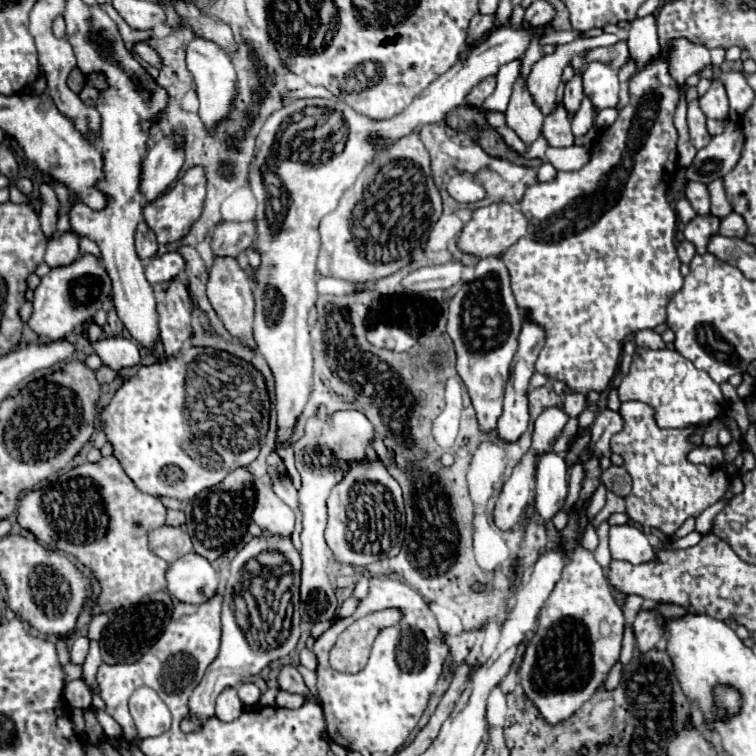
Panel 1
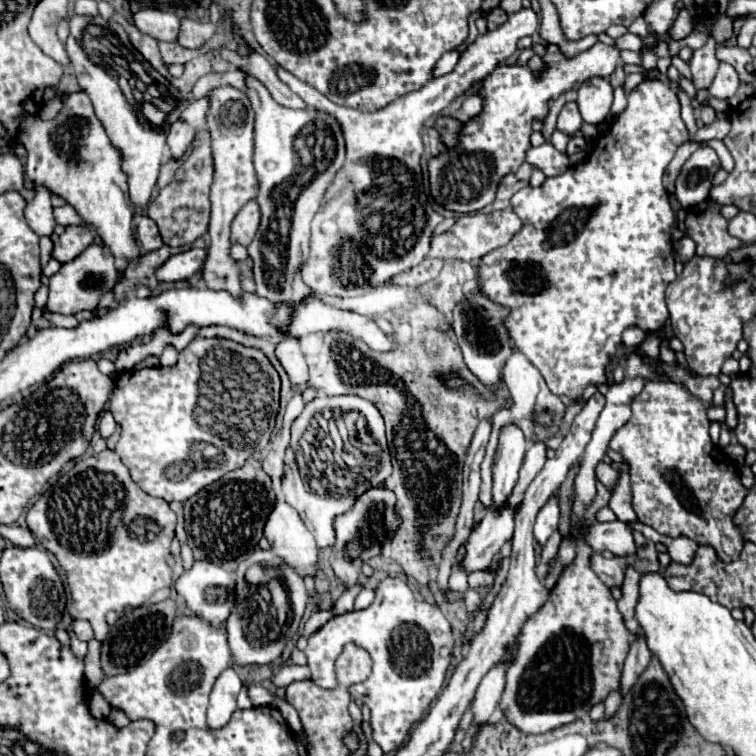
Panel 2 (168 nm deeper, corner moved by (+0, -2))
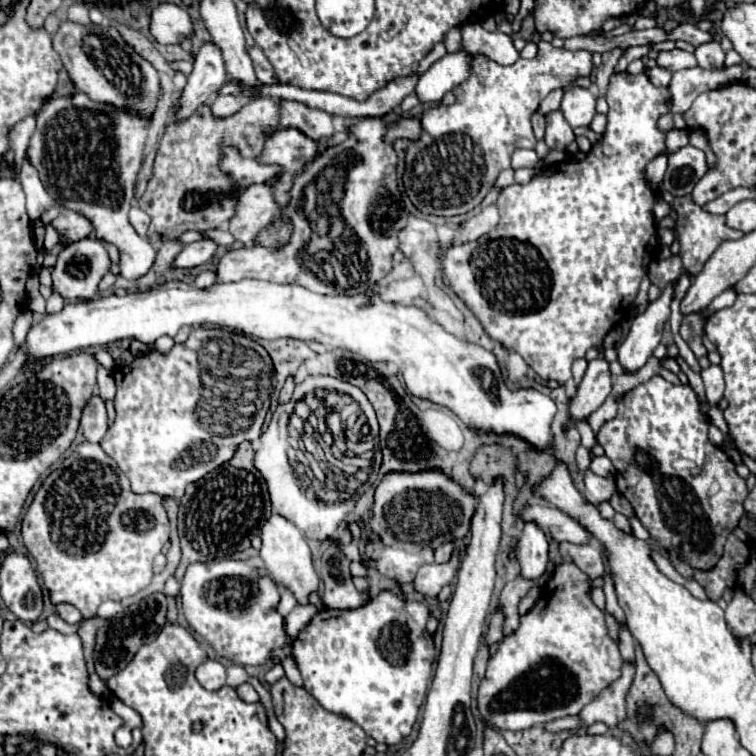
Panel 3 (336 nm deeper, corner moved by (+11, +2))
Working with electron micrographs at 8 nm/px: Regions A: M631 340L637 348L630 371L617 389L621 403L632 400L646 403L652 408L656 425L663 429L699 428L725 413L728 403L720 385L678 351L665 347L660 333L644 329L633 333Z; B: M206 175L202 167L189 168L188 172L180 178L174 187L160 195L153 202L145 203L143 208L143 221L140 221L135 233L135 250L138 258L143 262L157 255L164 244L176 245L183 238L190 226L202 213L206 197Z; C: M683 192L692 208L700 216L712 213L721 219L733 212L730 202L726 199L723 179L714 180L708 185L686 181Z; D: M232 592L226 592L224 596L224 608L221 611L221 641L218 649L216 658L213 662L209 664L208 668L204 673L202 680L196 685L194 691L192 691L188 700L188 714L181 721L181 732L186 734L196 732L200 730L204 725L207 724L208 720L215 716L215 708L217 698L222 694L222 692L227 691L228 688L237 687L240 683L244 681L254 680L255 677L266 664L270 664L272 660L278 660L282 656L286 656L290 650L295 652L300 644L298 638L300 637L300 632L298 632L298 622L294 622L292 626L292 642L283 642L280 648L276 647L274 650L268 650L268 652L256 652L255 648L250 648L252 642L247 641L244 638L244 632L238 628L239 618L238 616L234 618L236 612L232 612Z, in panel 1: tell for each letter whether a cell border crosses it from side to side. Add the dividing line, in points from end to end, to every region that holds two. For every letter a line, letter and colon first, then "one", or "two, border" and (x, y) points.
A: two, border (637, 347), (651, 348), (664, 347)
B: two, border (143, 220), (153, 233), (161, 246)
C: two, border (707, 185), (709, 199), (710, 212)
D: one

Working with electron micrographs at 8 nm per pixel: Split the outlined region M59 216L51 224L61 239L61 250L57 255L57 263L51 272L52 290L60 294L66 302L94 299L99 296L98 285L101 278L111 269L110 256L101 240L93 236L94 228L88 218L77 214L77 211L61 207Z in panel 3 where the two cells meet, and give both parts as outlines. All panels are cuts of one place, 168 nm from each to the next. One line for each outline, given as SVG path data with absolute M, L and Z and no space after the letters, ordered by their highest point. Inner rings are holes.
M61 207L60 213L51 224L61 239L59 244L61 248L69 246L77 240L93 236L93 225L88 218L84 218L84 215L64 207Z
M90 236L77 240L73 244L69 244L61 248L57 255L57 263L53 266L51 272L52 290L56 294L60 294L66 302L76 302L94 299L99 296L98 285L101 278L105 276L111 269L110 256L101 240L96 236Z

